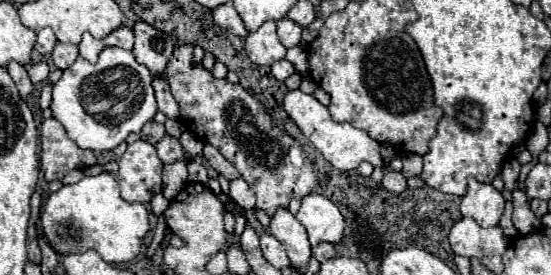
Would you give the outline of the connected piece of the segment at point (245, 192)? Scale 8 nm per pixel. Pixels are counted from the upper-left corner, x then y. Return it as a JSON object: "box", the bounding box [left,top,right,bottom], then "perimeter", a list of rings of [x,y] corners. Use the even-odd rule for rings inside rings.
{"box":[230,178,256,212],"perimeter":[[[236,178],[230,182],[230,196],[236,200],[236,204],[240,208],[244,208],[246,212],[254,208],[256,204],[256,196],[254,196],[254,188],[250,188],[250,184],[246,184],[246,180]]]}

